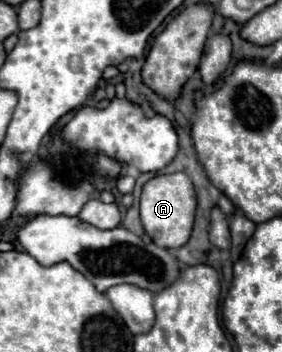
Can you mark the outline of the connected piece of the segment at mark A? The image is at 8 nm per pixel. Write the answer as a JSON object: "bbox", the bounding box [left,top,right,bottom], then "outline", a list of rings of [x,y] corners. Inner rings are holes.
{"bbox":[141,173,195,249],"outline":[[[185,173],[155,175],[149,179],[141,193],[141,223],[145,233],[153,239],[157,247],[177,249],[185,245],[191,237],[195,217],[195,191],[193,183]]]}

